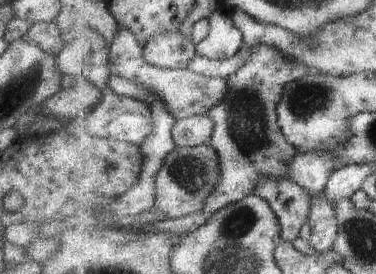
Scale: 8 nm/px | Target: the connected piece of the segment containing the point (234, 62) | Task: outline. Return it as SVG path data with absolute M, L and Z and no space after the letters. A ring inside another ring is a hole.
M245 44L234 57L221 60L211 60L197 55L189 64L189 68L186 69L211 78L223 77L227 79L229 75L234 75L248 61L252 48L251 45Z

